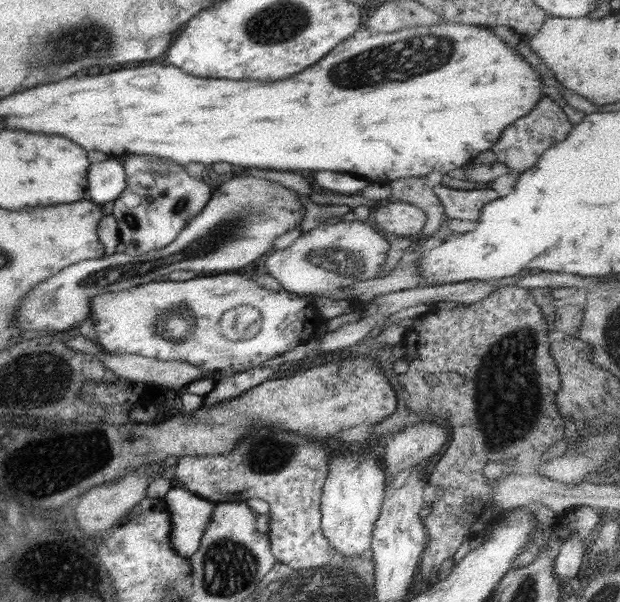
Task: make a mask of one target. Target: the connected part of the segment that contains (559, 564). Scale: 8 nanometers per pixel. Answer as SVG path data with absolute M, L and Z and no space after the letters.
M568 537L562 542L560 552L555 560L555 577L563 578L564 581L570 581L577 577L584 562L586 545L578 537Z

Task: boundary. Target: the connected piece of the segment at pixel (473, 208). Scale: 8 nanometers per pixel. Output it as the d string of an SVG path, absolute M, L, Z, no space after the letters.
M438 184L432 187L436 196L441 200L444 214L447 218L465 221L480 220L482 207L501 198L493 189L462 190Z

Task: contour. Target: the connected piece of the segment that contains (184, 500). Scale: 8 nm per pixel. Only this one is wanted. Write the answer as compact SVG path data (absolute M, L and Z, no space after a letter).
M177 485L173 486L163 499L172 521L172 549L180 556L190 558L200 548L200 540L211 521L216 503Z

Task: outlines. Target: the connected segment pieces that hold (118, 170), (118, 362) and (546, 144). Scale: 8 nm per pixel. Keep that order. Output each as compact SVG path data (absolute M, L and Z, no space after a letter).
M118 160L96 162L88 169L88 198L96 204L116 200L127 187L129 180Z
M104 351L98 357L117 378L166 386L171 394L205 377L204 369L182 360L163 361L139 354L112 354Z
M543 96L526 117L518 118L502 132L500 139L492 145L489 152L493 154L499 164L512 173L524 173L536 165L538 157L546 149L566 140L571 129L572 124L560 106L548 96Z

